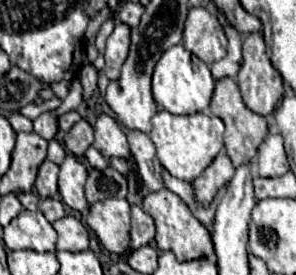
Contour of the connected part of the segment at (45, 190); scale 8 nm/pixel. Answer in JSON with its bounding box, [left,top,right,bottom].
[35,160,59,198]

